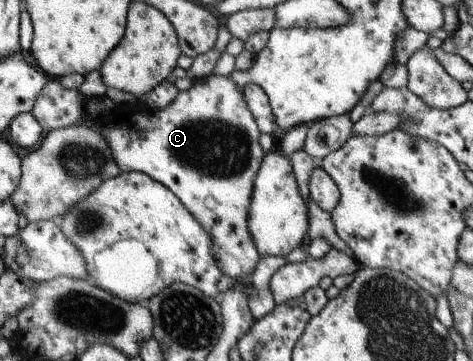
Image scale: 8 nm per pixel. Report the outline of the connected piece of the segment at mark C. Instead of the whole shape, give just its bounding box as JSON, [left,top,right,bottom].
[31,75,265,279]

